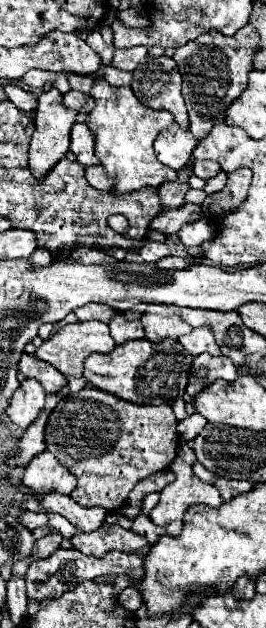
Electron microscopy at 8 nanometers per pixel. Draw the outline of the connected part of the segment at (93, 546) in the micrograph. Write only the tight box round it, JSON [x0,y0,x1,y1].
[71,524,149,556]

